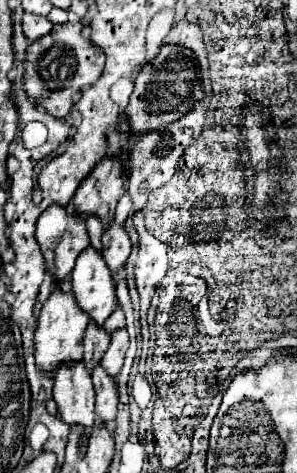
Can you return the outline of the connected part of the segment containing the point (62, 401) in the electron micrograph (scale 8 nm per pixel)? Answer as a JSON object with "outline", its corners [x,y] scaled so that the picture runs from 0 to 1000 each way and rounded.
{"outline":[[[219,763],[185,784],[178,844],[199,877],[226,899],[266,894],[286,903],[286,928],[320,894],[320,822],[306,789],[279,763]]]}

